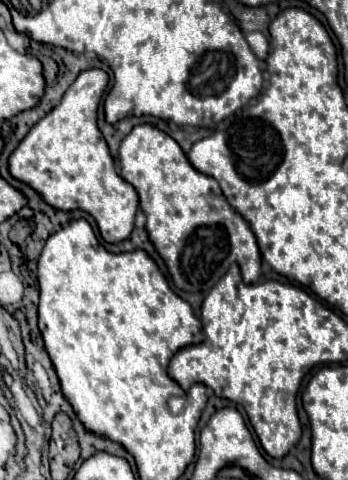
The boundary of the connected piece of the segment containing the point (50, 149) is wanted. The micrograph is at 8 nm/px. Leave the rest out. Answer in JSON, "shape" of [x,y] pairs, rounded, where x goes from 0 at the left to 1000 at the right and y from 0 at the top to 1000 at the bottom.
{"shape":[[[253,144],[195,181],[178,210],[115,248],[23,327],[23,356],[40,373],[92,390],[144,431],[167,440],[247,440],[276,456],[305,506],[374,494],[397,440],[397,402],[333,356],[310,302],[276,265],[282,215],[310,177],[310,156]]]}

